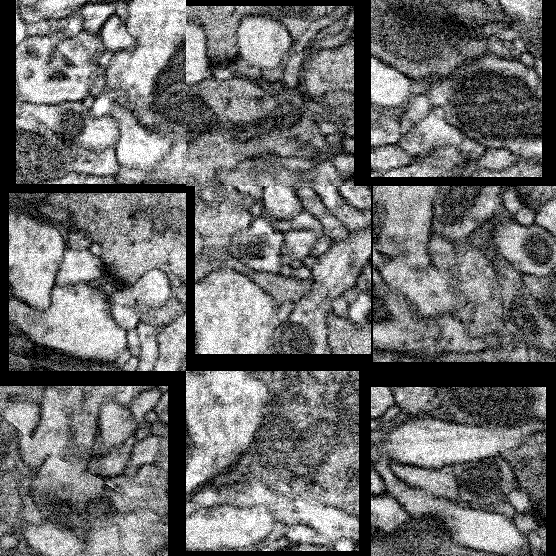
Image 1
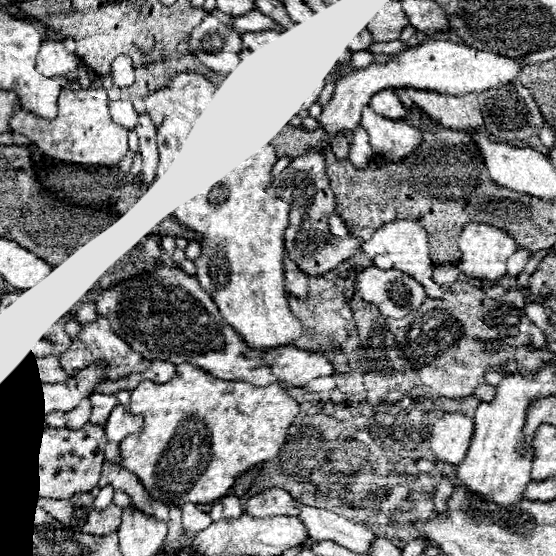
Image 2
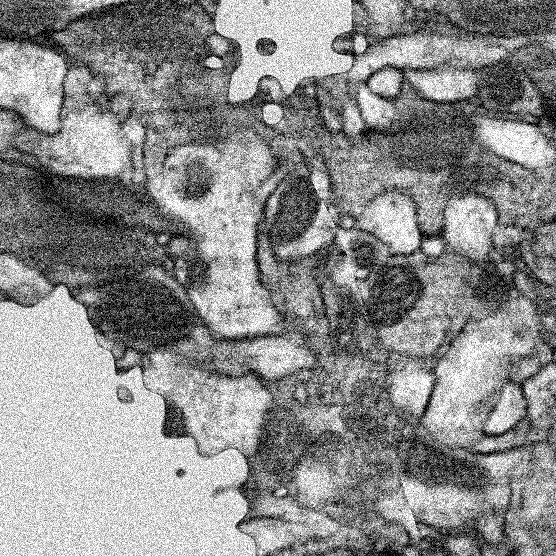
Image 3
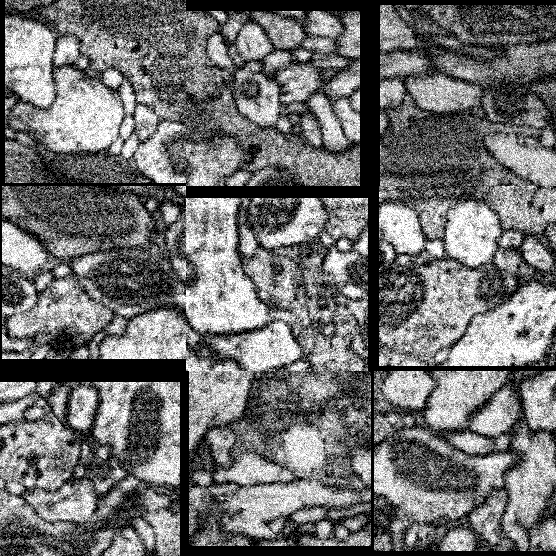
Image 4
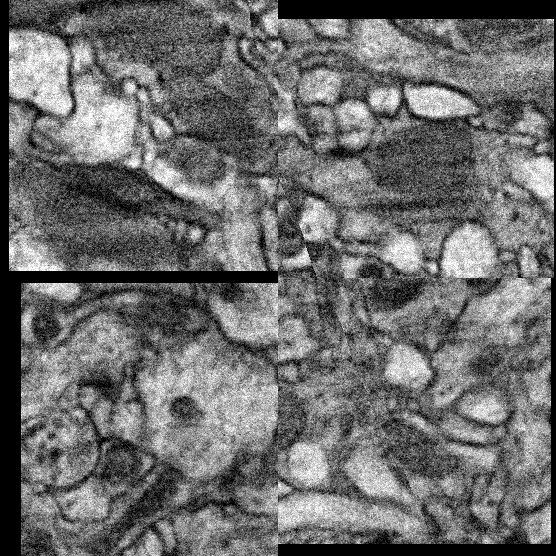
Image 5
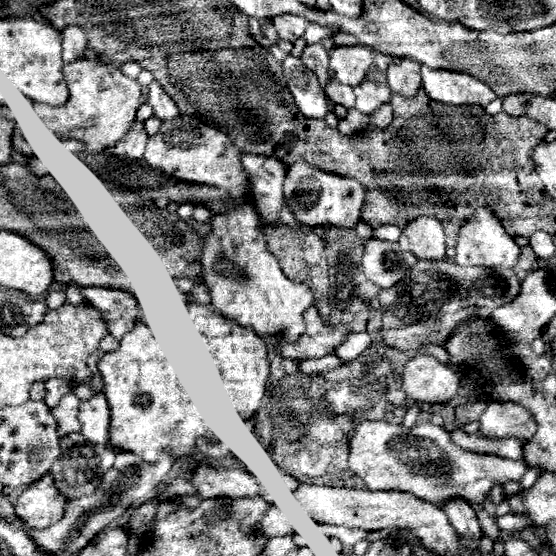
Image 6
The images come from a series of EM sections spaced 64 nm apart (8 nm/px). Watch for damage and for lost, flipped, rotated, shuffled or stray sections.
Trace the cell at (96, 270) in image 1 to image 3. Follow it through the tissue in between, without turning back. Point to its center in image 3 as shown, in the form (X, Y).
(76, 87)

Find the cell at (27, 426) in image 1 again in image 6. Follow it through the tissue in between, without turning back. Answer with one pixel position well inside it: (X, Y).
(430, 382)

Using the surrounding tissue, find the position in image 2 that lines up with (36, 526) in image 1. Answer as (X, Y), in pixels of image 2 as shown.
(450, 534)

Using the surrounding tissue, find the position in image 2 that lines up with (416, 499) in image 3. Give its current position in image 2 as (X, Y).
(457, 542)

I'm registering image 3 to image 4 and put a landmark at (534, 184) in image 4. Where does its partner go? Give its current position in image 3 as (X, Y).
(532, 172)

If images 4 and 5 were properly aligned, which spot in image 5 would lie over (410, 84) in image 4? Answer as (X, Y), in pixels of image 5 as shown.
(406, 93)

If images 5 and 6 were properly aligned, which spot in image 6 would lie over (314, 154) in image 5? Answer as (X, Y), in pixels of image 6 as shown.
(338, 134)

